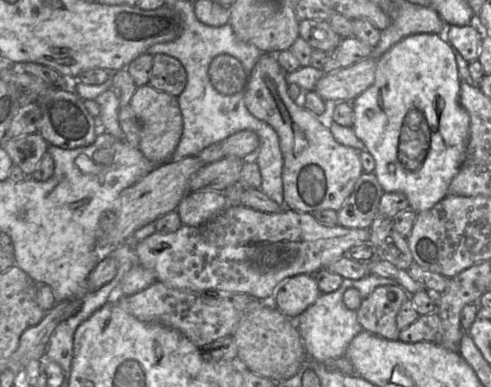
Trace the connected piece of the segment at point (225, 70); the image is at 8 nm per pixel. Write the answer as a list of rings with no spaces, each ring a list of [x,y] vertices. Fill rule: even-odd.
[[[219,54],[209,65],[208,74],[213,87],[223,95],[245,91],[247,72],[242,63],[229,54]]]

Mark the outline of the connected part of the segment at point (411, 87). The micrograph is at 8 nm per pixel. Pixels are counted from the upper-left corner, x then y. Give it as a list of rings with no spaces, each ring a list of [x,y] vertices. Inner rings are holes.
[[[420,33],[405,37],[396,43],[377,59],[375,81],[372,86],[358,95],[351,103],[354,111],[352,128],[356,136],[364,143],[366,150],[374,157],[375,169],[373,173],[377,177],[384,192],[400,192],[405,194],[409,201],[409,209],[417,214],[429,210],[449,194],[449,185],[458,173],[466,156],[470,130],[470,115],[460,103],[460,75],[456,57],[453,46],[446,41],[444,34]]]

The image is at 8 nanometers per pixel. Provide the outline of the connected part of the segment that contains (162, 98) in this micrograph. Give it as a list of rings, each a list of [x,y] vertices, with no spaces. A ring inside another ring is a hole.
[[[147,84],[137,87],[129,106],[142,126],[139,150],[155,165],[171,161],[183,132],[183,118],[177,97]]]

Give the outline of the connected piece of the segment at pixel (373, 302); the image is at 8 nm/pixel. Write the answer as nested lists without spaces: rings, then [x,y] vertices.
[[[400,285],[377,287],[363,299],[357,310],[363,330],[388,340],[399,340],[400,330],[396,317],[410,295]]]

